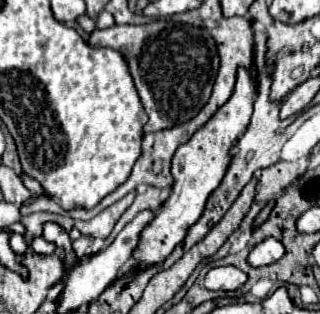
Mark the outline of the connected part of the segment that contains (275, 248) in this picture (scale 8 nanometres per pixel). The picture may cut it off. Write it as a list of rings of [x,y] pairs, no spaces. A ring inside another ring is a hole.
[[[264,239],[262,243],[258,243],[250,255],[248,255],[248,263],[252,267],[264,267],[270,265],[274,261],[278,261],[284,255],[284,245],[278,239]]]

